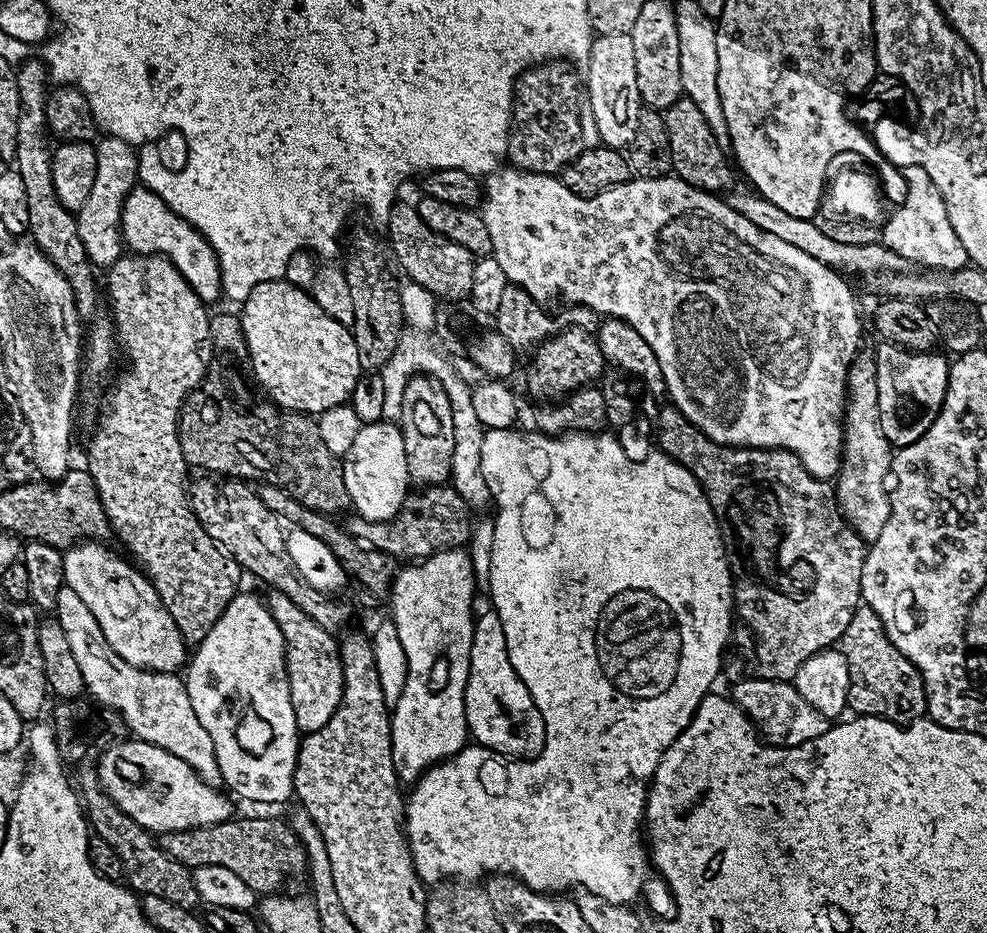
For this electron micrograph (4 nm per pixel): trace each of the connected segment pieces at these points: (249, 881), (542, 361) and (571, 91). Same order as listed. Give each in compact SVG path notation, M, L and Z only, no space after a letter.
M256 816L253 820L239 820L233 818L225 820L221 824L211 824L201 828L191 828L190 830L178 830L177 832L159 833L159 851L184 864L189 870L198 866L226 866L226 870L231 870L233 874L238 874L246 886L250 886L257 894L276 894L287 882L288 876L296 876L299 872L305 871L308 859L304 853L304 847L300 845L300 839L292 833L291 827L280 820L271 820L268 816Z
M573 326L565 327L565 332L557 331L546 339L546 341L535 349L536 365L532 368L532 392L536 396L541 396L544 402L559 402L565 396L572 395L581 386L592 386L597 383L596 379L603 374L606 369L606 361L600 349L599 339L593 333L587 332L583 328Z
M549 60L523 72L523 74L520 75L520 79L516 81L514 107L512 109L512 127L508 134L508 156L515 167L526 172L540 172L543 176L551 176L553 174L563 173L566 165L574 162L576 158L584 153L584 135L582 134L582 126L580 125L580 114L582 111L582 105L580 105L580 92L582 96L582 76L581 73L579 76L572 68L575 67L567 60Z

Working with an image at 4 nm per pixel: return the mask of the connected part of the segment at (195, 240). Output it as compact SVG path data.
M137 186L124 197L120 219L120 235L127 251L142 256L165 256L190 282L190 286L205 302L221 299L222 273L216 252L207 238L179 216L167 199L148 188Z

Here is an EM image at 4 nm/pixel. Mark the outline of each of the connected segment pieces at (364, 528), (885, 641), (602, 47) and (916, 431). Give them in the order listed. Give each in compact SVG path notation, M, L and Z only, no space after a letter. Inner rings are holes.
M430 486L421 492L424 492L421 496L409 495L399 514L383 524L374 524L353 515L352 521L346 524L347 532L400 562L419 562L445 548L464 548L472 536L472 524L468 521L469 501L452 486Z
M867 606L856 609L850 626L839 638L846 662L850 666L848 708L856 716L877 716L901 726L907 726L928 711L928 686L910 658L903 656L890 642L882 618Z
M627 32L622 34L606 34L596 36L592 41L592 53L586 61L586 92L592 95L590 110L594 114L594 122L598 122L598 134L601 145L610 148L627 149L638 134L638 124L642 111L642 101L638 90L638 66L634 62L634 42Z
M887 342L875 349L876 369L878 370L878 408L882 422L882 434L886 434L893 449L899 450L918 442L926 430L938 418L942 402L946 398L948 385L947 355L939 356L939 351L910 352L899 344Z

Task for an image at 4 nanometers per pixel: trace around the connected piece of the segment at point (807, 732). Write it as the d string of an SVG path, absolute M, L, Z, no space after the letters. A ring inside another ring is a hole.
M749 678L731 685L730 696L749 716L757 733L773 746L797 748L799 744L818 738L830 726L828 719L798 694L795 683L787 680Z

